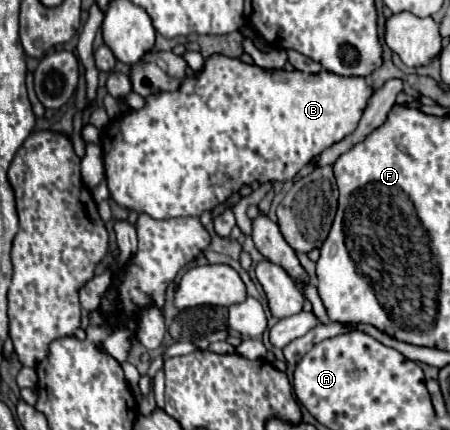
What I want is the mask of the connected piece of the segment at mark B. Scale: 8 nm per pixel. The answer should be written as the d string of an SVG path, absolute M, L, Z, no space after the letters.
M213 55L205 61L205 69L197 77L187 77L177 91L147 97L143 109L125 111L125 117L113 119L101 131L111 197L125 209L169 219L211 211L231 193L255 181L289 181L323 149L355 131L373 91L363 77L339 77L325 69L317 75L265 71L239 59Z

